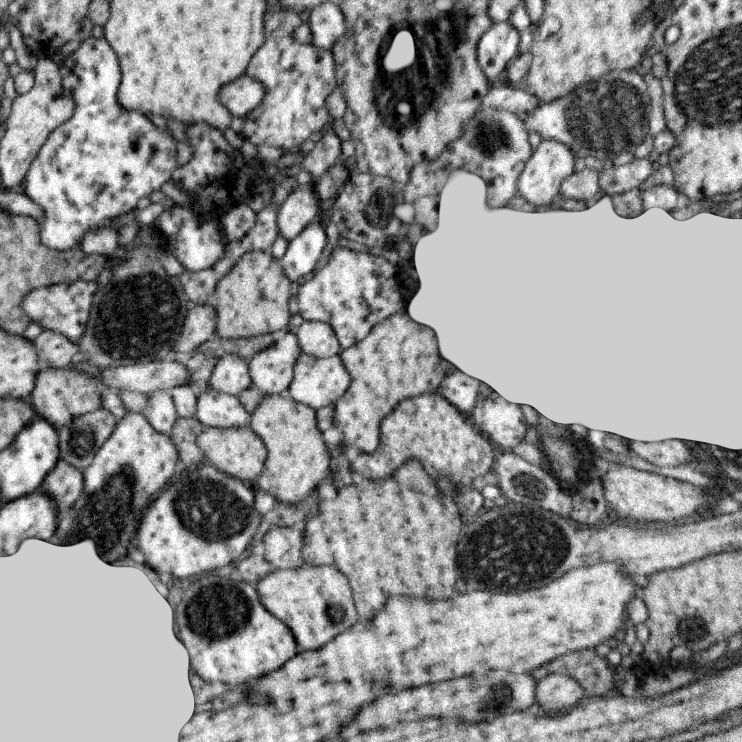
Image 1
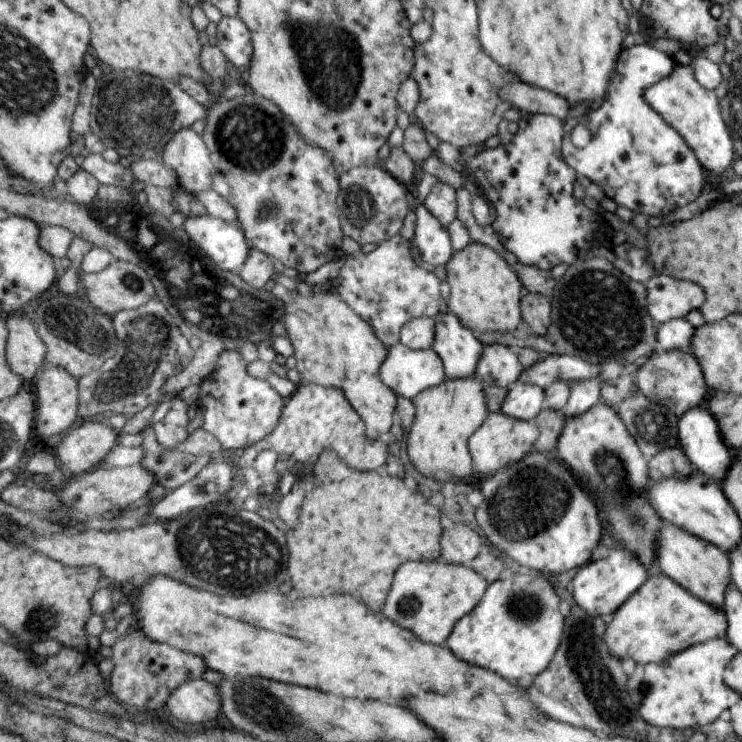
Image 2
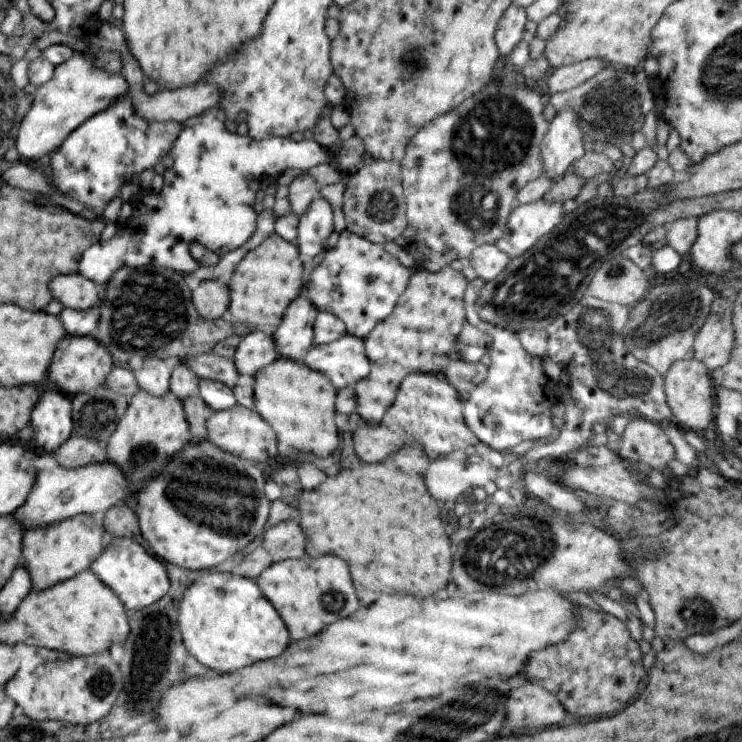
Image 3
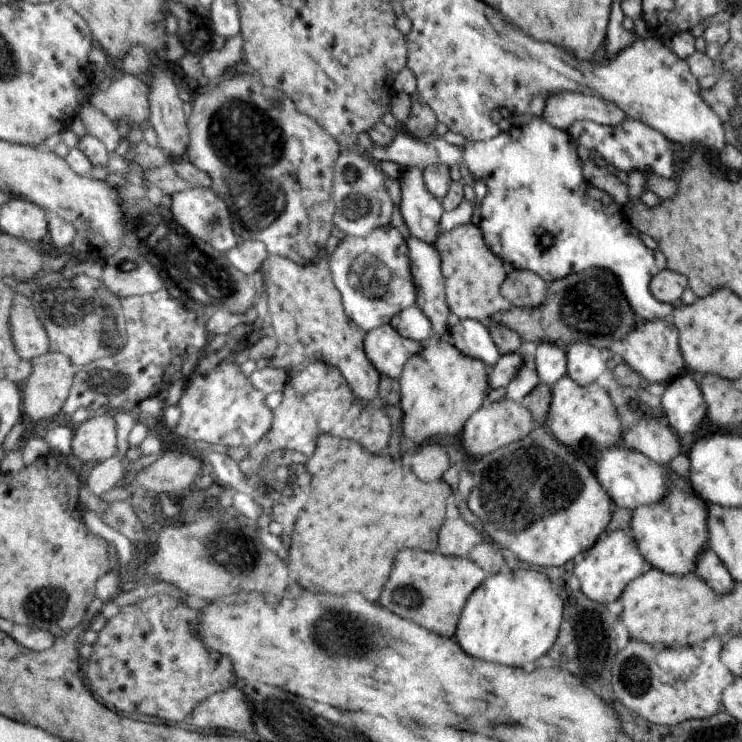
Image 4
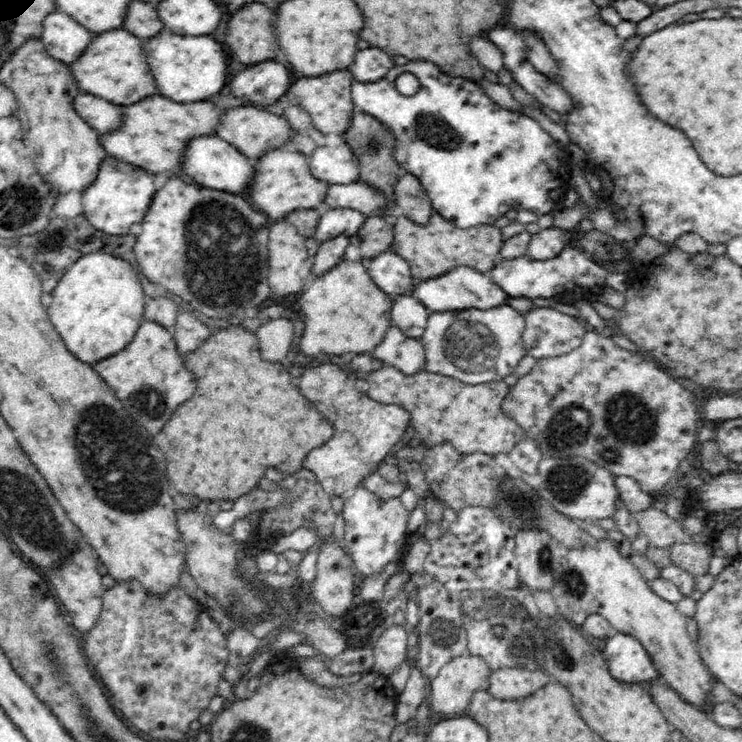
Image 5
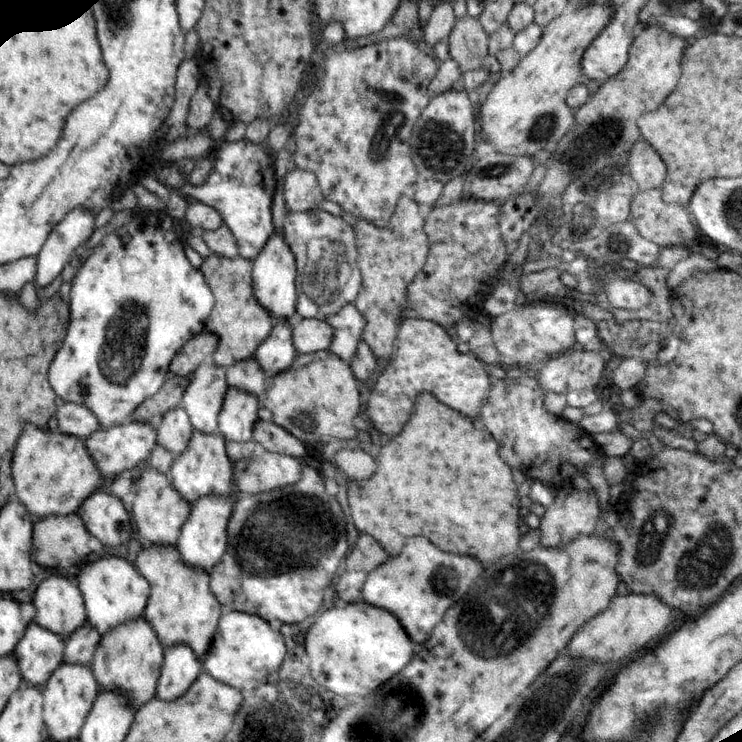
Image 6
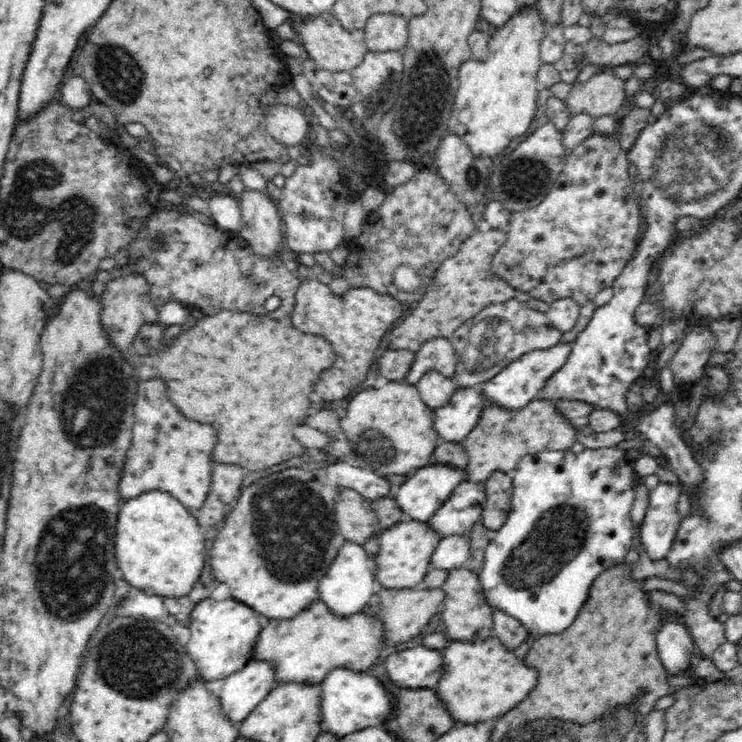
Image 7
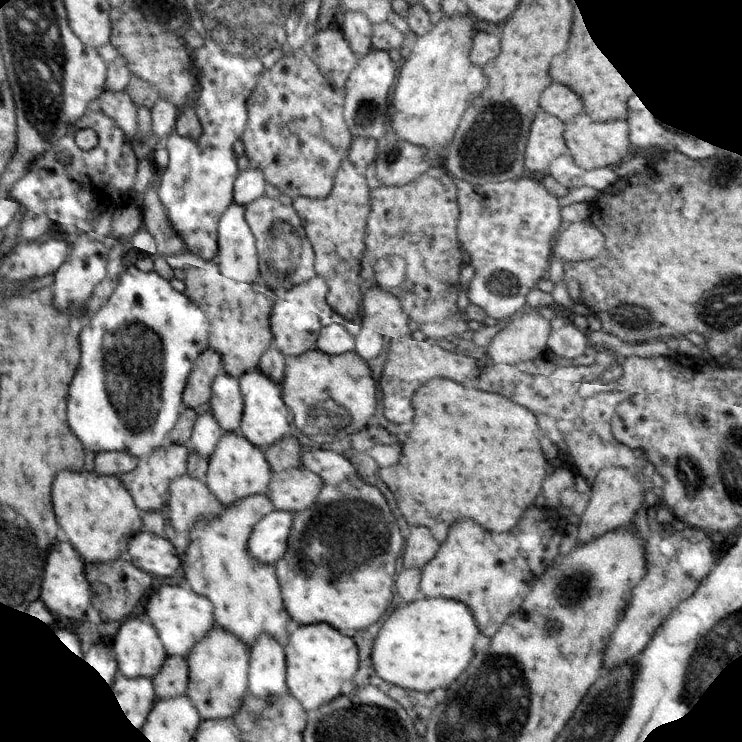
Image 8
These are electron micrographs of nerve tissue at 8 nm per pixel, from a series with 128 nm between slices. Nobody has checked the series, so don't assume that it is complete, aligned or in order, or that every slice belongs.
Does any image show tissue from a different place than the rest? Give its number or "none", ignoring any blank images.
none

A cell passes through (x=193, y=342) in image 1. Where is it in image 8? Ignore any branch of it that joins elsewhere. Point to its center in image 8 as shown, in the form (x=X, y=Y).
(x=209, y=365)

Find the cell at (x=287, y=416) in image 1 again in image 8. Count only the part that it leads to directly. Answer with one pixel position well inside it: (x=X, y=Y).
(x=331, y=396)

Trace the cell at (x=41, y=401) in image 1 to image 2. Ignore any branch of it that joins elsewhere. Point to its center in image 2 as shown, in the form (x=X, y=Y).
(x=672, y=379)

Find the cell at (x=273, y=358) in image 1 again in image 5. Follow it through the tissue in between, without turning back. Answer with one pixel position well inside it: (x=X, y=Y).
(x=463, y=289)

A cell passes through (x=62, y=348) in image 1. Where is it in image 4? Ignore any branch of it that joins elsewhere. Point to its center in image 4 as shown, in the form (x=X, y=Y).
(x=535, y=186)

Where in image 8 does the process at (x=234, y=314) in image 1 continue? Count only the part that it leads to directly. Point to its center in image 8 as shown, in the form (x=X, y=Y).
(x=240, y=313)

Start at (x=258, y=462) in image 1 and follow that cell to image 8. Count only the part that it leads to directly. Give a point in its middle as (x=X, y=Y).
(x=291, y=490)

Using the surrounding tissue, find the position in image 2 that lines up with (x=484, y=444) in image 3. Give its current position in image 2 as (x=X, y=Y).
(x=257, y=444)

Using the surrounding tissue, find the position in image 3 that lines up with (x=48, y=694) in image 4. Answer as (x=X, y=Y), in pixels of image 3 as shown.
(x=693, y=694)

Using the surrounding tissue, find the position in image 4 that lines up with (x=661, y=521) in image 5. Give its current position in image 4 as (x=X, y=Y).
(x=142, y=138)

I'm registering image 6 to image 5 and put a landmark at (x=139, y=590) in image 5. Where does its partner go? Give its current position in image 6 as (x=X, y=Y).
(x=630, y=557)

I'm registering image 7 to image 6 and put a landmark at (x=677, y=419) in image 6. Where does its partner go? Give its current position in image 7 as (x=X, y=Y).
(x=154, y=149)

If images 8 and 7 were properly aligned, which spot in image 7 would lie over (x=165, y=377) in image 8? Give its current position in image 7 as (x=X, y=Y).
(x=535, y=519)

